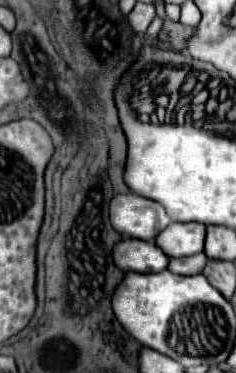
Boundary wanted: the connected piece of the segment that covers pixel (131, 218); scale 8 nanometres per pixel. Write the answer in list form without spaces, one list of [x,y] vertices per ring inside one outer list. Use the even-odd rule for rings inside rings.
[[[126,193],[110,201],[110,223],[124,237],[154,241],[172,221],[160,203]]]

